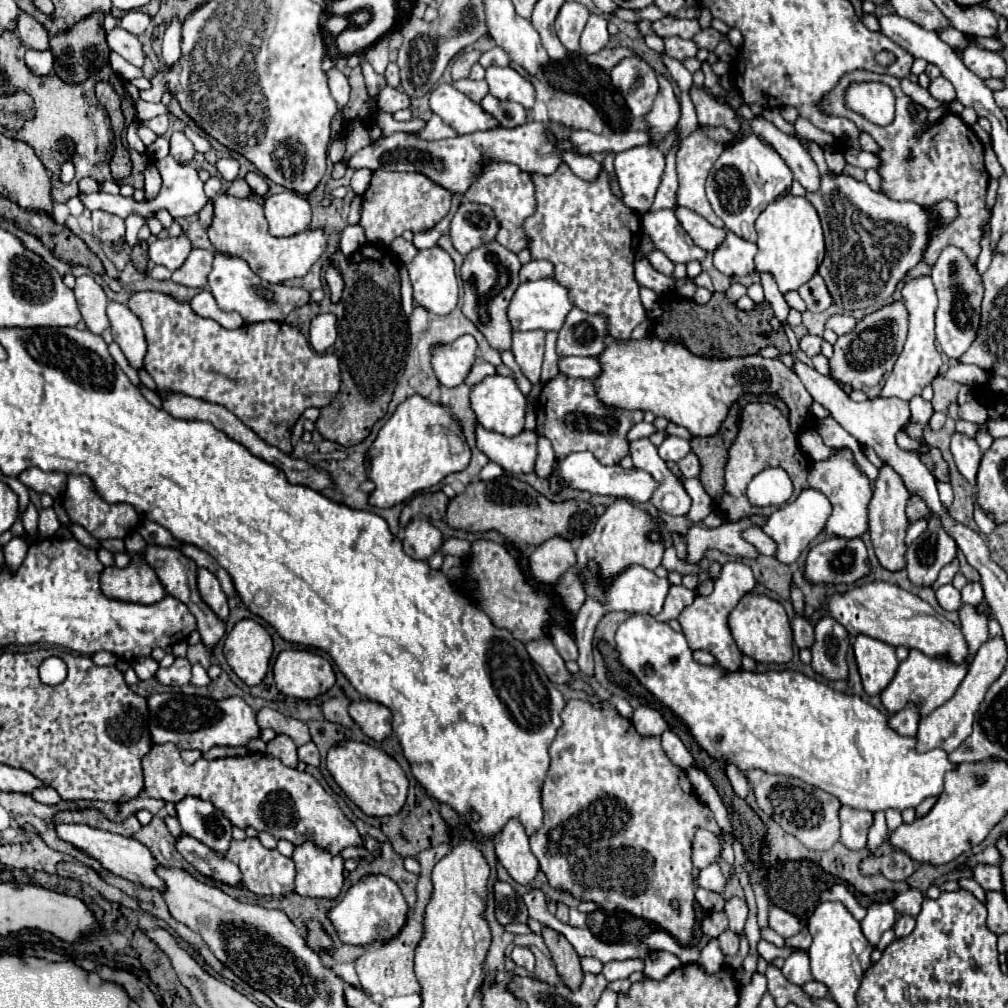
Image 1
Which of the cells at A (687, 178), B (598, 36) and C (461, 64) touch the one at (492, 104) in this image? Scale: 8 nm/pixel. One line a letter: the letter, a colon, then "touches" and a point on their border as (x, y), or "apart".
A: apart
B: apart
C: apart

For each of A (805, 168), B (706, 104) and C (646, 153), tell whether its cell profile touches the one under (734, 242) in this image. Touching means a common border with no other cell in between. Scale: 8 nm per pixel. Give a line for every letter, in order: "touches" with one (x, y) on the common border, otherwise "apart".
A: apart
B: apart
C: apart

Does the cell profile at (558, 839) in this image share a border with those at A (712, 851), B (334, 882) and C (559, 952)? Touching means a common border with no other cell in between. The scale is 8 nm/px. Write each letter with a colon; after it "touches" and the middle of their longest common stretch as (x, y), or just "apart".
A: touches (693, 841)
B: apart
C: apart

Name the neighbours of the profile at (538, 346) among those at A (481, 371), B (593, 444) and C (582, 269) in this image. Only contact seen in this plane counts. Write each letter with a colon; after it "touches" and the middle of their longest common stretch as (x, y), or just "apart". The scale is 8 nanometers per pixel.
A: apart
B: touches (538, 393)
C: apart

